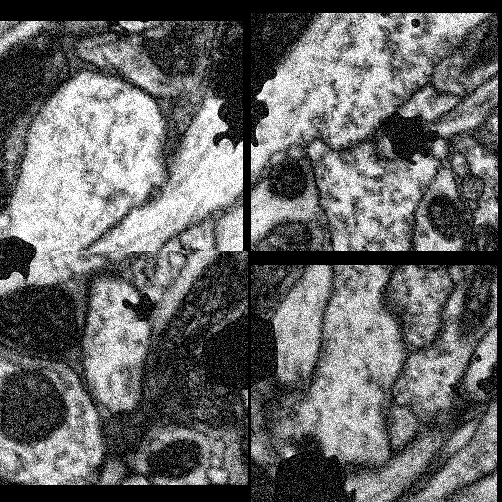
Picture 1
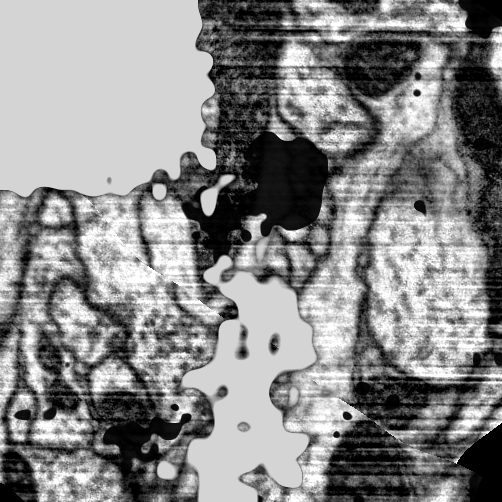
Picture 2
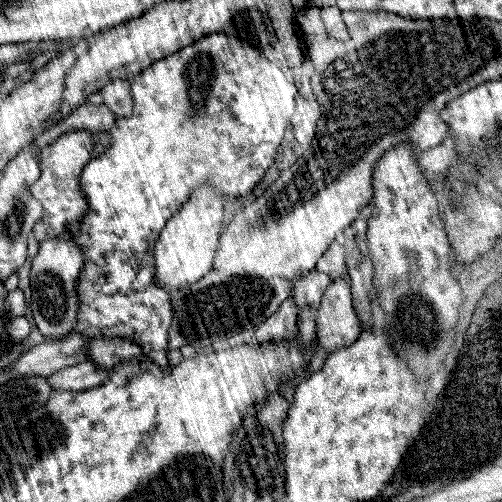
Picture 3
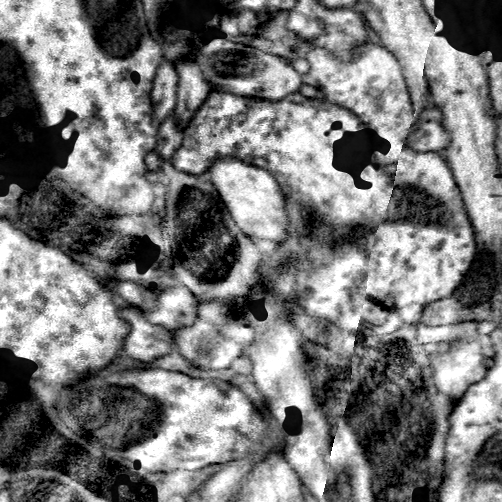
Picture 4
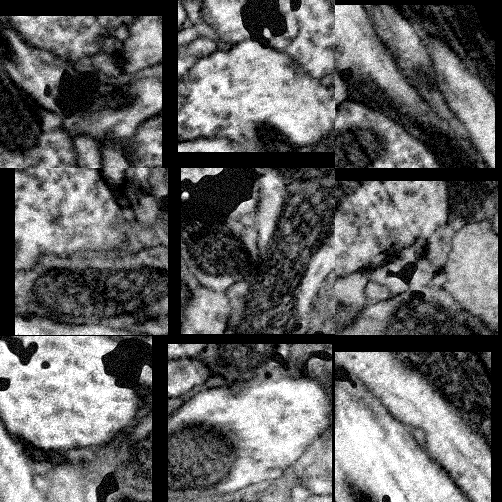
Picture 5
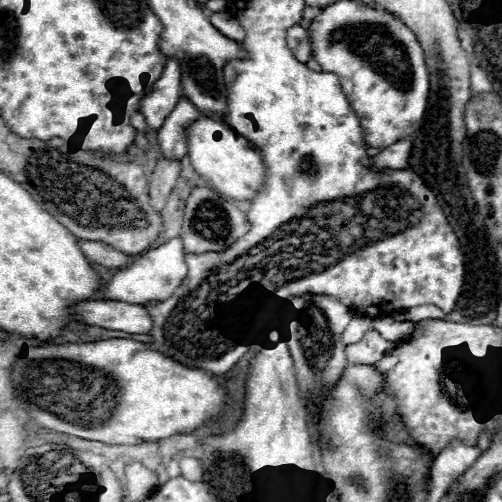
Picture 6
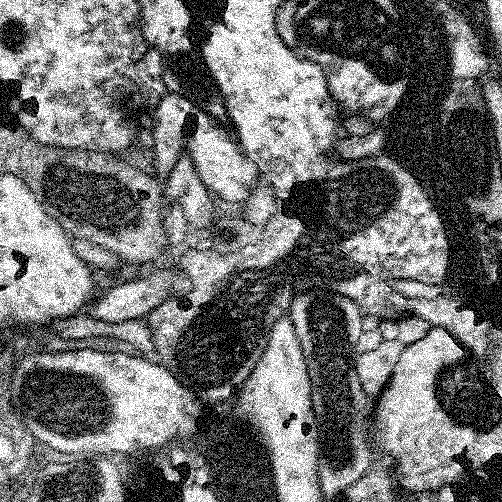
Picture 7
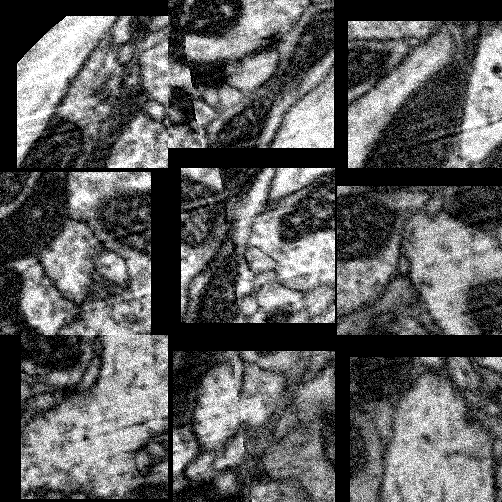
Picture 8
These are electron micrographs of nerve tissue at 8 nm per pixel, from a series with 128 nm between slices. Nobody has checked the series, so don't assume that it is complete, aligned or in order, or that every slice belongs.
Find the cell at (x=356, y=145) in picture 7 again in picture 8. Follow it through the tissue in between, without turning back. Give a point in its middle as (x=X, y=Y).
(x=111, y=264)

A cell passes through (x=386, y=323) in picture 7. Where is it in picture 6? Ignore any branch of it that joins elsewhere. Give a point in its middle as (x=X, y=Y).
(x=391, y=330)

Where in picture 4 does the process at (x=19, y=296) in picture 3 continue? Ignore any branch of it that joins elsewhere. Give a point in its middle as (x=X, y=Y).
(x=248, y=23)

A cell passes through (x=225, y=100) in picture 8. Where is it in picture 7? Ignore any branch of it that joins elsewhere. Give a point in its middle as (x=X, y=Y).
(x=370, y=340)

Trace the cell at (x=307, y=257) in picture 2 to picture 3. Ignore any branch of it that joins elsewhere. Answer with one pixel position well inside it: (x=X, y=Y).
(x=281, y=327)

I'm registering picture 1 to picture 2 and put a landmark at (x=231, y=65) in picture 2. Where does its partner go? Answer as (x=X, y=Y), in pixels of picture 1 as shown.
(x=167, y=391)

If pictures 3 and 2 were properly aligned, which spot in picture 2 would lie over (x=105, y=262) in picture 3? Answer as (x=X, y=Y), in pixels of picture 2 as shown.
(x=157, y=360)

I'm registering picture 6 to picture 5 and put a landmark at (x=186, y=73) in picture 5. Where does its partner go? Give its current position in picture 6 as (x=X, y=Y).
(x=268, y=73)

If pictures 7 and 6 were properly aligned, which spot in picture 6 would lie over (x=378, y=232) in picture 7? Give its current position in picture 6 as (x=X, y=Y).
(x=392, y=246)

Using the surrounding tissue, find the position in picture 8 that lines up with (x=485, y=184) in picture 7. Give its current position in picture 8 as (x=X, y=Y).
(x=57, y=143)

